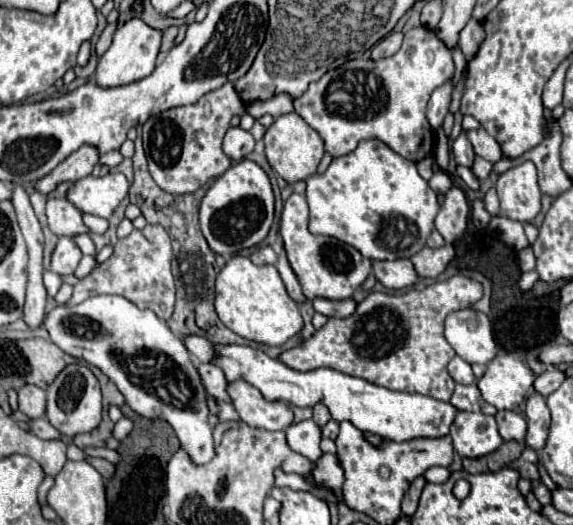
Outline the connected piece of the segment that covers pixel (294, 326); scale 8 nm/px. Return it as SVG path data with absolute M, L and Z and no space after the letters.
M233 256L219 272L215 290L215 310L219 314L219 320L223 320L227 328L245 340L267 346L283 346L303 328L299 306L287 294L277 268L271 264L255 266L245 256Z

